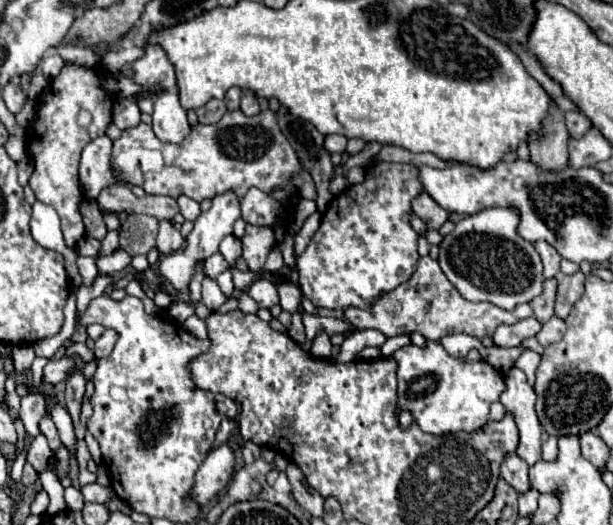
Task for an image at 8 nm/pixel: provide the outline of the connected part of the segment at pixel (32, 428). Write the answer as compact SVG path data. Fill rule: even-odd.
M28 394L22 398L22 410L20 410L20 420L24 422L26 434L30 438L36 438L38 432L38 422L40 418L48 412L46 398L42 394Z

